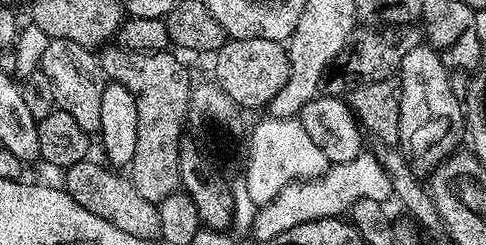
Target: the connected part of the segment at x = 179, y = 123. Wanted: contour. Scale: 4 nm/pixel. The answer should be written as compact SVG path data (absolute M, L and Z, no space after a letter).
M107 45L100 52L99 62L107 79L127 88L136 100L138 138L136 152L130 166L130 179L134 187L149 202L163 202L177 193L181 185L178 173L179 140L187 121L188 109L178 106L182 94L190 94L192 81L181 62L169 51L160 53L132 53L121 47Z

